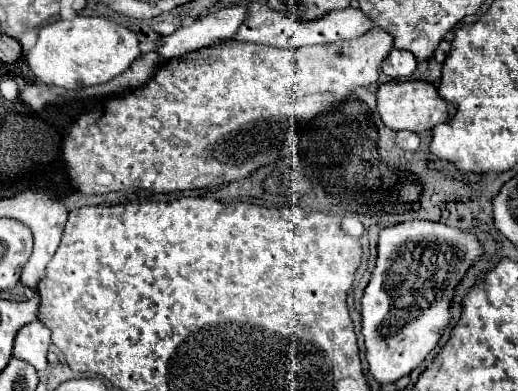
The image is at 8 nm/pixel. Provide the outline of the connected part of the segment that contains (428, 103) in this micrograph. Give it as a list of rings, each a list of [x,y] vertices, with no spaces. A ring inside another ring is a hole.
[[[389,81],[379,85],[377,89],[377,113],[381,121],[393,131],[403,131],[403,129],[413,133],[429,131],[435,125],[449,121],[453,117],[453,111],[455,107],[445,103],[437,95],[437,89],[427,81]]]

